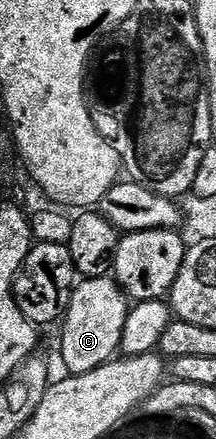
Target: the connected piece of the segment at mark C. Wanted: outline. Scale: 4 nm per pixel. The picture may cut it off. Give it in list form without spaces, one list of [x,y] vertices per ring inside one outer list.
[[[99,276],[93,280],[83,279],[72,292],[70,306],[64,313],[60,327],[60,356],[69,375],[89,373],[98,366],[107,364],[120,352],[122,330],[130,301],[115,279]]]

